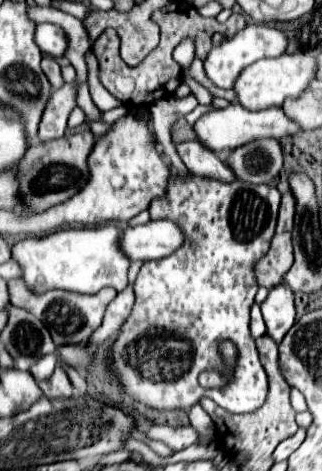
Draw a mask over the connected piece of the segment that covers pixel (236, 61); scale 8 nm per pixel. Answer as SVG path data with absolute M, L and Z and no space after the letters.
M245 26L239 34L233 38L225 38L223 34L213 36L213 48L205 60L205 76L209 82L217 88L233 88L241 70L245 70L249 64L261 60L261 58L271 58L271 56L281 56L287 50L287 38L281 30L269 28L269 26Z

